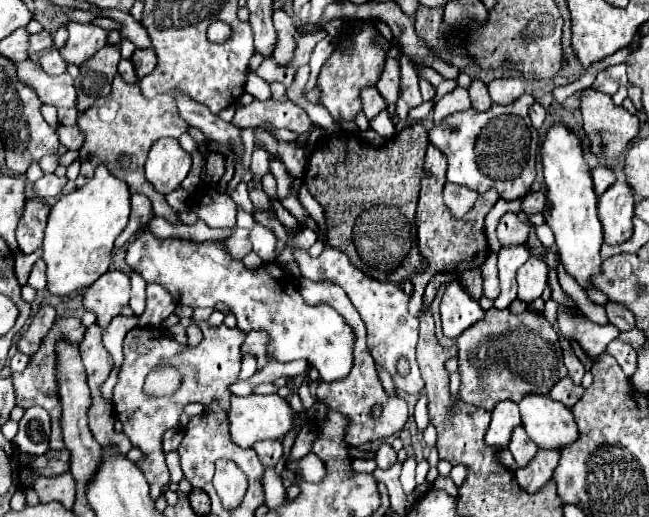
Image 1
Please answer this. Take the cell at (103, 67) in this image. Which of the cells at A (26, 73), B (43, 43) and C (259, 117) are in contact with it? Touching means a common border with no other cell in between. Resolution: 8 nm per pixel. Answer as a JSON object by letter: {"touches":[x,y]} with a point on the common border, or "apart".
{"A":{"touches":[76,94]},"B":"apart","C":"apart"}

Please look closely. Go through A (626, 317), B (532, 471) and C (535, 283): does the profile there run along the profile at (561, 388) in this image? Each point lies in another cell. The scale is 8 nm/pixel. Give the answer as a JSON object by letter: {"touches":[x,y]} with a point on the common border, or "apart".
{"A":"apart","B":"apart","C":"apart"}

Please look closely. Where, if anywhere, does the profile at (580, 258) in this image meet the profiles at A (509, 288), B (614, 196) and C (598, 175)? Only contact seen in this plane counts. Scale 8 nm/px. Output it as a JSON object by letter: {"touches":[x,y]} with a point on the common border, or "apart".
{"A":"apart","B":{"touches":[599,219]},"C":{"touches":[592,184]}}

